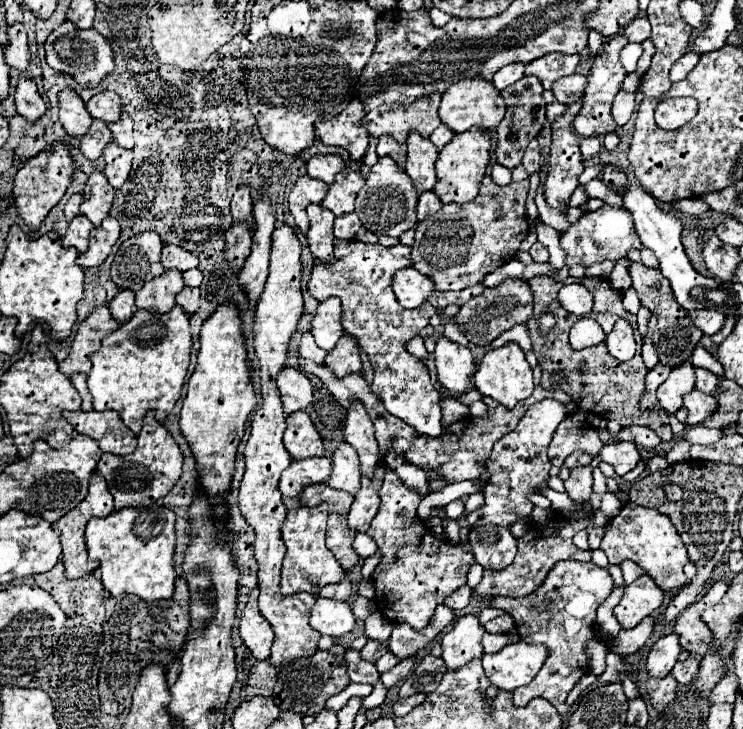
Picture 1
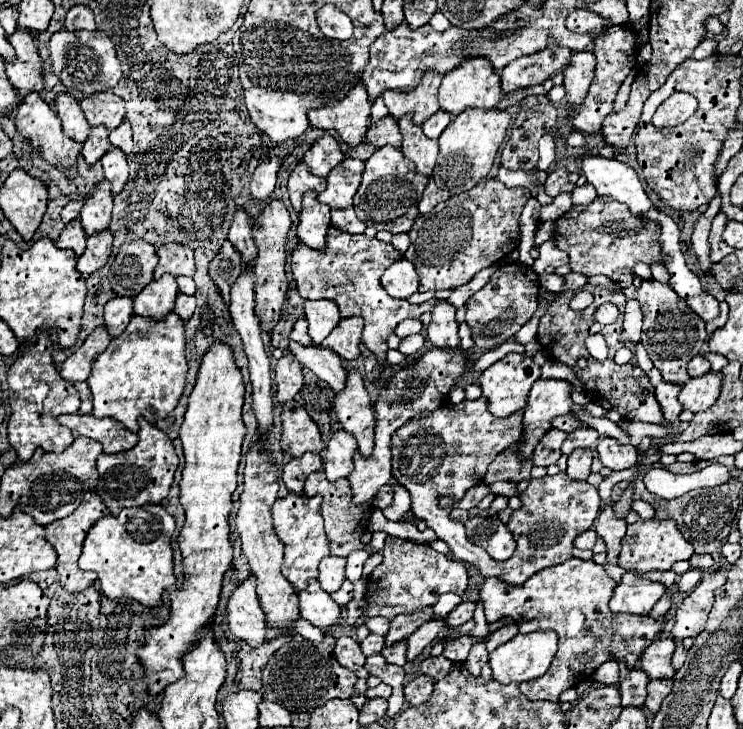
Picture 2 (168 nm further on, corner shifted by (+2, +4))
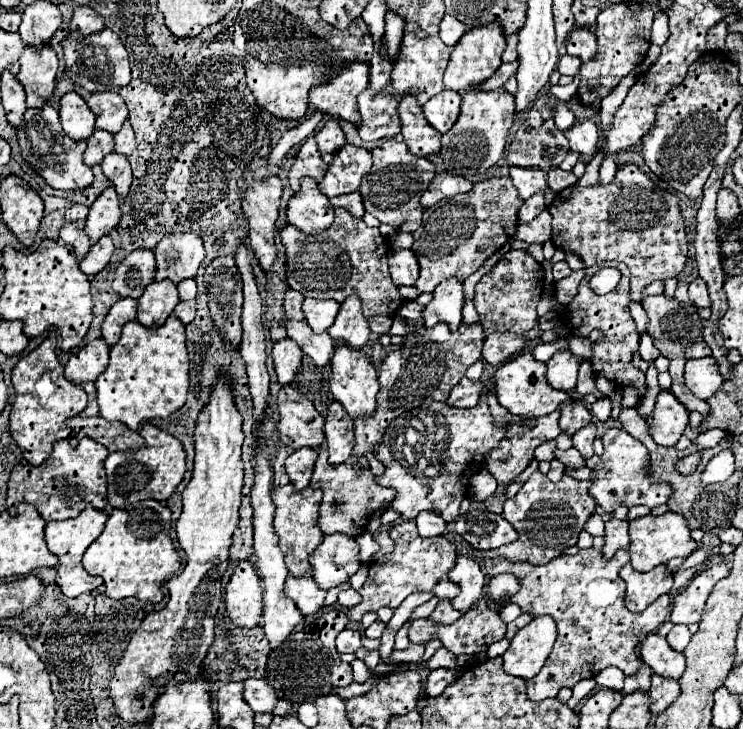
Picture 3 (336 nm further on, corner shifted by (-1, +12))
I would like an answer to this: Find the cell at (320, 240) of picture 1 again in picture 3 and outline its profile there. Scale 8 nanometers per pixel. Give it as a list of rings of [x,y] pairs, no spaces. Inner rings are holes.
[[[313,178],[301,180],[301,190],[293,194],[287,206],[287,222],[305,234],[319,234],[333,224],[329,198],[319,192]]]

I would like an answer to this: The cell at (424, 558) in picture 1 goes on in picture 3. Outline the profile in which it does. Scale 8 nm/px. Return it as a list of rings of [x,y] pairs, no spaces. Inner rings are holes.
[[[407,520],[391,528],[391,538],[395,542],[395,550],[383,562],[373,562],[369,566],[367,582],[359,590],[361,602],[349,608],[351,620],[361,620],[363,614],[377,612],[383,606],[395,610],[413,592],[431,592],[437,598],[449,598],[449,600],[461,592],[461,588],[457,588],[457,584],[449,580],[449,572],[457,560],[457,548],[445,536],[421,538],[417,534],[417,524]]]

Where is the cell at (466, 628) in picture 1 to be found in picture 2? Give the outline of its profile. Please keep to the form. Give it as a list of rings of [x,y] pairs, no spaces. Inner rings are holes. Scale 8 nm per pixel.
[[[464,598],[464,600],[446,616],[446,624],[448,624],[448,626],[462,626],[464,622],[472,620],[474,608],[476,608],[476,602],[470,600],[470,598]]]

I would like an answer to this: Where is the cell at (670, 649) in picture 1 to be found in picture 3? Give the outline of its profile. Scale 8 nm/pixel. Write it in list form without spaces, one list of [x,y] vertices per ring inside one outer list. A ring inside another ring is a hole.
[[[659,634],[645,636],[645,640],[641,642],[641,658],[647,666],[653,668],[655,674],[665,678],[679,680],[685,670],[685,656],[669,648],[665,636]]]

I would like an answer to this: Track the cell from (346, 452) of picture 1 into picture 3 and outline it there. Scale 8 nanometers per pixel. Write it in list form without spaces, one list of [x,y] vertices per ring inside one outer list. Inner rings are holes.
[[[333,402],[329,406],[325,418],[325,440],[329,450],[329,464],[343,464],[349,460],[355,440],[353,440],[353,418],[341,408],[341,404]]]

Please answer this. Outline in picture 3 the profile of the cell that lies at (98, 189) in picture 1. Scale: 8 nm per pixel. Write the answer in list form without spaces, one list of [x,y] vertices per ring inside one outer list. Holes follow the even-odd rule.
[[[113,186],[105,188],[97,200],[91,204],[89,208],[89,216],[85,220],[85,234],[91,238],[91,242],[95,244],[101,236],[109,234],[117,222],[121,218],[119,212],[119,198]]]

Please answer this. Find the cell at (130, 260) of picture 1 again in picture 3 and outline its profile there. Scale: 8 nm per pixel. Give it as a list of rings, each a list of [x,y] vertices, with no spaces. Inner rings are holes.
[[[139,248],[133,250],[115,270],[115,280],[113,280],[113,290],[119,296],[129,296],[129,298],[139,298],[143,288],[153,280],[155,276],[155,260],[153,260],[153,250],[149,248]]]

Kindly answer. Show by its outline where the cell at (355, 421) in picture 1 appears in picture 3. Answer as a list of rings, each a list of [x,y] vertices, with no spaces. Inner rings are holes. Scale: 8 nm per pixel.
[[[337,346],[333,360],[331,360],[331,394],[335,396],[337,402],[341,402],[341,406],[349,412],[349,416],[353,420],[357,418],[369,418],[375,412],[375,396],[379,392],[379,382],[377,382],[377,372],[371,364],[371,360],[367,358],[365,352],[361,350],[351,350],[345,346]]]

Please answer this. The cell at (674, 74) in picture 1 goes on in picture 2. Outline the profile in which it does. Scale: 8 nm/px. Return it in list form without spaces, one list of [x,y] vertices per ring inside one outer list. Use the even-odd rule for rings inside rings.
[[[704,38],[698,48],[694,50],[694,58],[706,58],[706,56],[712,56],[716,52],[716,40],[710,40],[710,38]]]

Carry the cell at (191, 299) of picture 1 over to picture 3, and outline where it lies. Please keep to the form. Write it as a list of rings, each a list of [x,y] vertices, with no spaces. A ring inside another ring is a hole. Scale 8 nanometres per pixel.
[[[181,300],[175,306],[175,314],[183,324],[189,324],[195,318],[195,300]]]

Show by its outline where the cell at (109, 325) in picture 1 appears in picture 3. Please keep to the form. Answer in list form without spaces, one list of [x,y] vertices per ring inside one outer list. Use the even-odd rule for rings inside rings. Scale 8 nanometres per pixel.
[[[103,338],[91,340],[79,352],[71,354],[69,362],[65,364],[65,376],[71,382],[95,382],[95,378],[107,368],[111,346]]]

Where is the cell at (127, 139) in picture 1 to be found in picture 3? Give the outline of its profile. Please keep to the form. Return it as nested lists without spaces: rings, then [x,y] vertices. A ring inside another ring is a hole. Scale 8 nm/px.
[[[129,120],[123,124],[123,128],[115,134],[115,152],[121,152],[129,156],[135,150],[135,134],[129,124]]]

